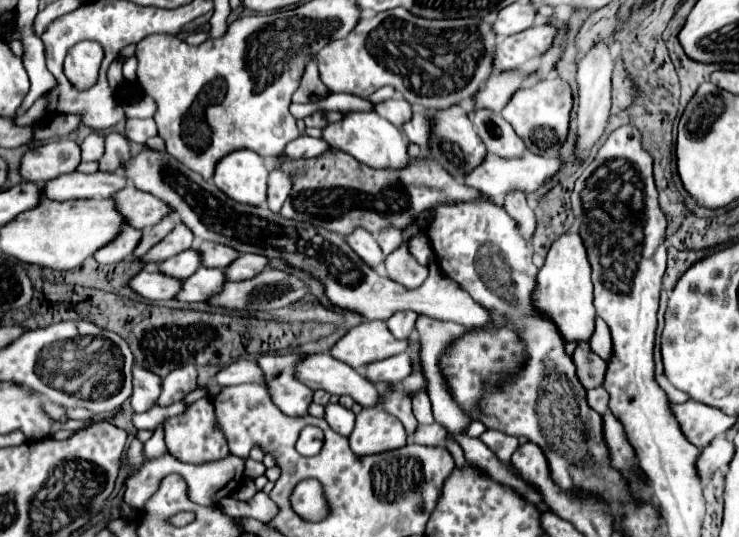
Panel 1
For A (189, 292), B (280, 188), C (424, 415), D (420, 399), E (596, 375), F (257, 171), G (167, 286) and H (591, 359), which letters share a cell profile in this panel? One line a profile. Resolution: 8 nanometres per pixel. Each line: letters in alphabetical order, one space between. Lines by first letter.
A
B
C D
E H
F
G

